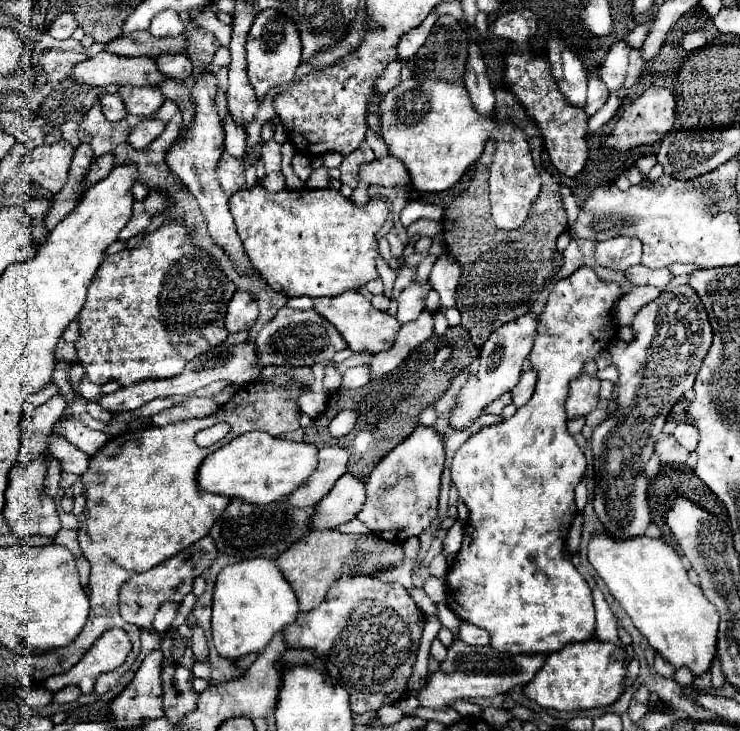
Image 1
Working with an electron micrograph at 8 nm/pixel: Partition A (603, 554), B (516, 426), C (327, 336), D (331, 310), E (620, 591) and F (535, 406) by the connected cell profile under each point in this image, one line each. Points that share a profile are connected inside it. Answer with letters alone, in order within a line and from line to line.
A E
B F
C
D

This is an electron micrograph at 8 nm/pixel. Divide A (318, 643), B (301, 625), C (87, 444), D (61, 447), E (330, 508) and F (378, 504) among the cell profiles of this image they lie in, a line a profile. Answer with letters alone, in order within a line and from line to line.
A B
C
D
E
F

